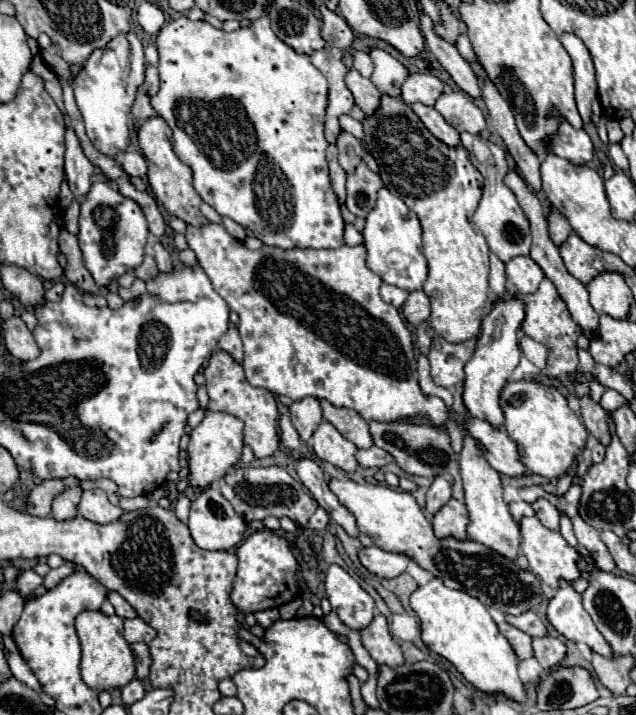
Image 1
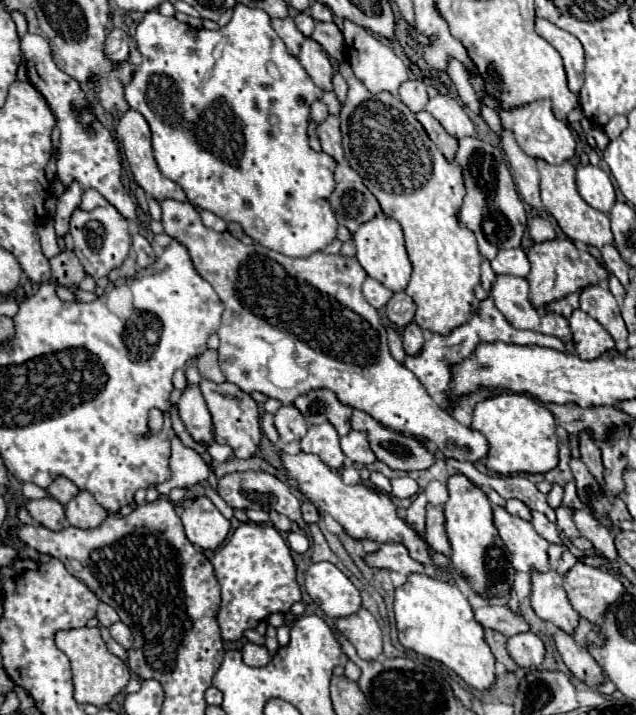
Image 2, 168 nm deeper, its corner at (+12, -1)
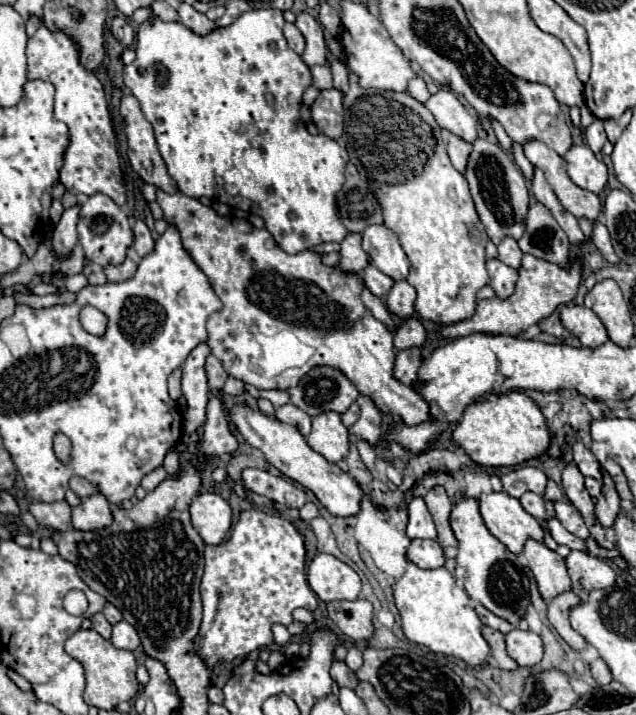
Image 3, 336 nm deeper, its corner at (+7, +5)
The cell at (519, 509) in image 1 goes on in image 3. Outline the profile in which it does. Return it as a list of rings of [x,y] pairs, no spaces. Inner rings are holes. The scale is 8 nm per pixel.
[[[525,492],[525,494],[519,498],[519,502],[521,502],[521,506],[523,506],[533,518],[537,518],[537,520],[545,520],[545,518],[547,518],[547,516],[545,516],[543,498],[541,498],[539,494],[535,494],[535,492]]]

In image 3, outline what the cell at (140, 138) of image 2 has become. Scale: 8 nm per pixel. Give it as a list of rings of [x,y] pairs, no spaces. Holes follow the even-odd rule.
[[[125,96],[121,100],[121,116],[125,120],[125,134],[129,142],[129,162],[133,170],[147,182],[165,190],[167,194],[177,192],[177,184],[167,174],[165,162],[157,150],[153,136],[153,126],[141,112],[141,106],[135,96]]]

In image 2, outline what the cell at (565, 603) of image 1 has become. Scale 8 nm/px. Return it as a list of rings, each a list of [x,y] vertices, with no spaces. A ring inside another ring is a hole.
[[[530,570],[532,578],[532,608],[542,620],[550,620],[556,628],[564,632],[572,632],[576,628],[576,620],[580,618],[578,612],[572,608],[562,582],[564,578],[556,570],[538,572]]]

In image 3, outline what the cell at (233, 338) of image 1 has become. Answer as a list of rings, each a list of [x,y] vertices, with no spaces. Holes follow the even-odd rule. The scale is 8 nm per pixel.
[[[213,354],[207,356],[207,378],[209,378],[211,394],[219,394],[223,384],[225,384],[225,380],[227,380],[227,372],[223,370],[221,362]]]

